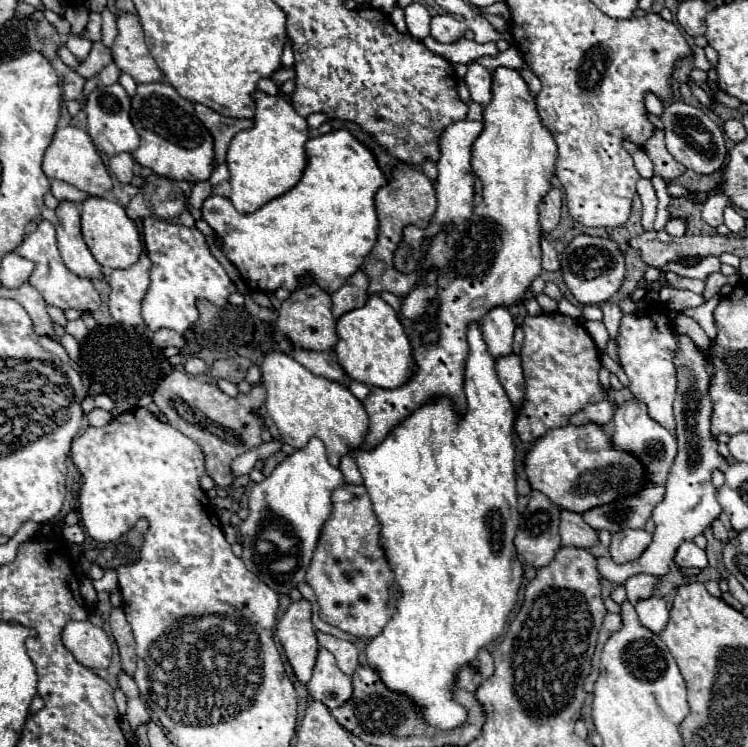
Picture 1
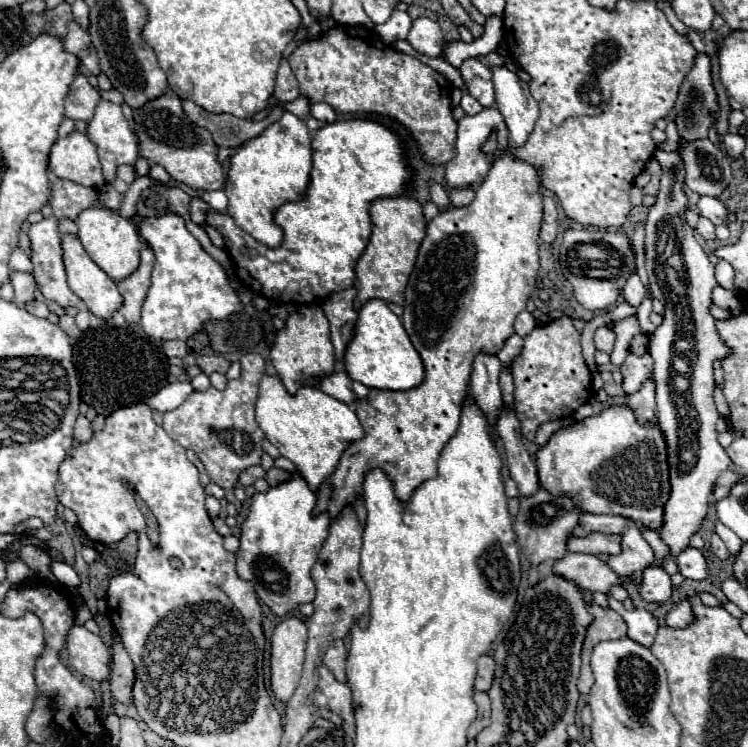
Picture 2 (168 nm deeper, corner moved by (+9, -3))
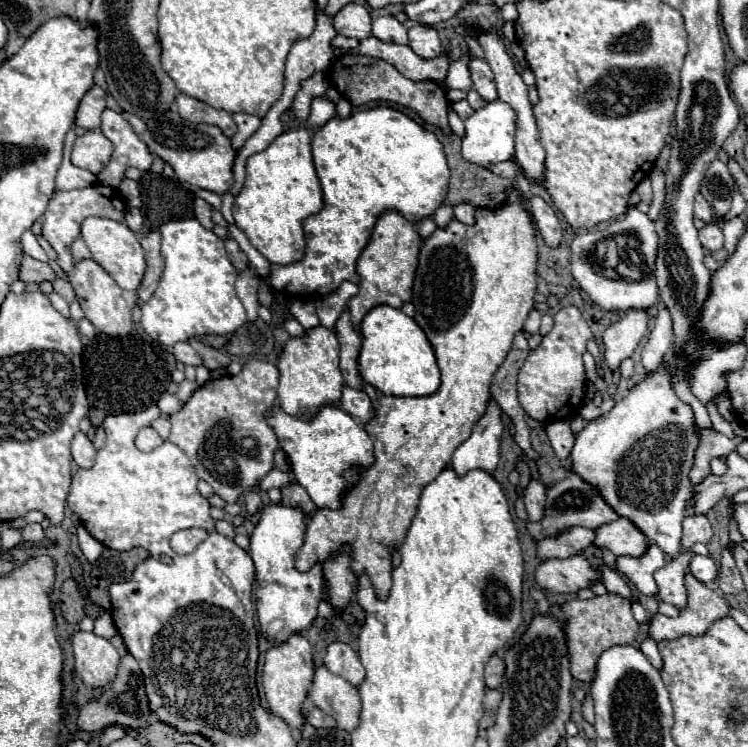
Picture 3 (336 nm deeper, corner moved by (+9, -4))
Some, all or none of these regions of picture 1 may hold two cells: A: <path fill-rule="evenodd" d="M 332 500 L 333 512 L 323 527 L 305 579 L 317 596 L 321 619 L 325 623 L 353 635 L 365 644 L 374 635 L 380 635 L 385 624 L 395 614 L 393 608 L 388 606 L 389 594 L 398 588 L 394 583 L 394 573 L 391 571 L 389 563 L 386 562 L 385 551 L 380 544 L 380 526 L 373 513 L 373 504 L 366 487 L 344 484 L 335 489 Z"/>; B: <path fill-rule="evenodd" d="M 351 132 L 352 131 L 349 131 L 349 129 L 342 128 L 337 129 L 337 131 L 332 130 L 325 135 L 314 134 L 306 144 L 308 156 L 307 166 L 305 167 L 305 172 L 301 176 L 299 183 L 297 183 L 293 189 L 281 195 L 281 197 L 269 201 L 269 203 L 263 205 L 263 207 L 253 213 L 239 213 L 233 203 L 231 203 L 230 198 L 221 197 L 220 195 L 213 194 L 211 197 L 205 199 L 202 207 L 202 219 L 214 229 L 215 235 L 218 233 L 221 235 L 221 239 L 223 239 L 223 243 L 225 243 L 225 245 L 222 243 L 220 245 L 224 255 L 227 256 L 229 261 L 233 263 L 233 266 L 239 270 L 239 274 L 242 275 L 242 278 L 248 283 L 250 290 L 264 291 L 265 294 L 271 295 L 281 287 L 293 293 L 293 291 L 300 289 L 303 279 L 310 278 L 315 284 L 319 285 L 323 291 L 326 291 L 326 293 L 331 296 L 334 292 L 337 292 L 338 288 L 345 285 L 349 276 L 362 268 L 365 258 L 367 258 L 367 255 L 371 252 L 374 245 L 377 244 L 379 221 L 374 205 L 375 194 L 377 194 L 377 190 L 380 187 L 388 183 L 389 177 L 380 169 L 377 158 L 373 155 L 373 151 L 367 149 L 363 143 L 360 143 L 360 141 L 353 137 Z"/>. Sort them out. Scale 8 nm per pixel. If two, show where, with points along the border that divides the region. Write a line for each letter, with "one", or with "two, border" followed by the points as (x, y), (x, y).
A: one
B: one

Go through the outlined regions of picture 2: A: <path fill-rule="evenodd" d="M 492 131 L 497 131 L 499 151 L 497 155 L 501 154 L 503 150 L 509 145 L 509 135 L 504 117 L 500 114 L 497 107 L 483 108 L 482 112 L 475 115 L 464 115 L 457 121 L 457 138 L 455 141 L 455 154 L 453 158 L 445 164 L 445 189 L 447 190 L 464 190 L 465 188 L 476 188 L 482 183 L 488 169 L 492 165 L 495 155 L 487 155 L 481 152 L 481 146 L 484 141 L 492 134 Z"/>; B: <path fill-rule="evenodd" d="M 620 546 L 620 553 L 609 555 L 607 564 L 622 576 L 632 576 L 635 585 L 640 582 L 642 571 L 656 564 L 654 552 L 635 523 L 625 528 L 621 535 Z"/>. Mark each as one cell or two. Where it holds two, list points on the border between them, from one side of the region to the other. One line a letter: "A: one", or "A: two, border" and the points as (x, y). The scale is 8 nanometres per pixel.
A: one
B: one

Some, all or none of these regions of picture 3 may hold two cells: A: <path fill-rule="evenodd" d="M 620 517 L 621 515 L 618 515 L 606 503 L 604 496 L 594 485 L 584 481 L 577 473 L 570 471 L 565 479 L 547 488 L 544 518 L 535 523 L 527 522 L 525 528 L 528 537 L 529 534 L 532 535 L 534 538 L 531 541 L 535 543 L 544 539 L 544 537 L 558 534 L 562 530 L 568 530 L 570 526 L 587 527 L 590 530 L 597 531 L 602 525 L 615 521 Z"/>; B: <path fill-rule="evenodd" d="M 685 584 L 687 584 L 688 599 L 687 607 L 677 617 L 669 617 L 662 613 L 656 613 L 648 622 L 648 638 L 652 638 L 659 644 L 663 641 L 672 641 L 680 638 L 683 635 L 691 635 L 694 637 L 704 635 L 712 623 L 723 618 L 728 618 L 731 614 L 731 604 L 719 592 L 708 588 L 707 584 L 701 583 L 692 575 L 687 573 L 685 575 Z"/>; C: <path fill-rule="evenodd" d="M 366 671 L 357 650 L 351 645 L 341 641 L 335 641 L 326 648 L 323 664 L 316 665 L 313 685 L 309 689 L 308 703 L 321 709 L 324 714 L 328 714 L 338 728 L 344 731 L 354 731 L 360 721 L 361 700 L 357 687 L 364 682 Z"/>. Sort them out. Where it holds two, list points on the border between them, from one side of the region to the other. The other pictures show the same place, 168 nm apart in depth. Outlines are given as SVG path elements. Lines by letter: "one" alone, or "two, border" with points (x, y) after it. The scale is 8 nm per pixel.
A: one
B: one
C: two, border (323, 663), (328, 669), (347, 680), (356, 688)

